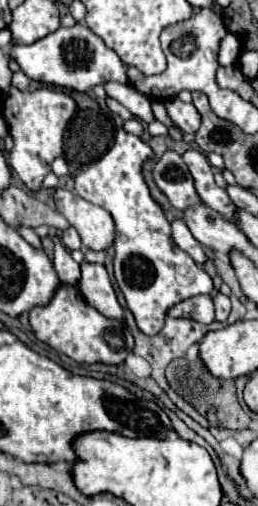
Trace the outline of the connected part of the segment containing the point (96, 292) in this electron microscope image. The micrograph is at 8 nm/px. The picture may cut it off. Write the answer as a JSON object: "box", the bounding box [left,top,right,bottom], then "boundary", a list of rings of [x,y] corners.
{"box":[79,262,123,319],"boundary":[[[84,262],[80,265],[81,278],[79,292],[89,305],[93,305],[99,313],[113,319],[123,319],[123,309],[117,301],[115,289],[104,265]]]}

